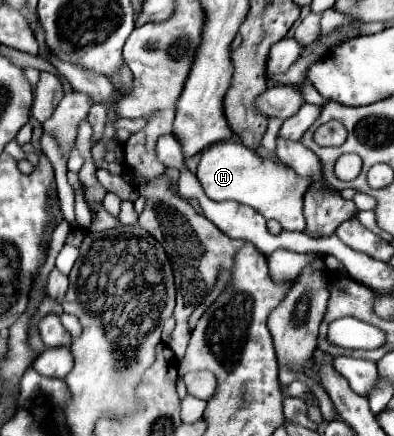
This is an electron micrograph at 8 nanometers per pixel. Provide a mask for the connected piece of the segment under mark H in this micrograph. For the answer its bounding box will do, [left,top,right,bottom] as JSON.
[197,141,305,231]

